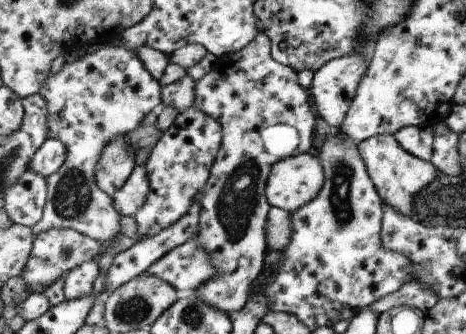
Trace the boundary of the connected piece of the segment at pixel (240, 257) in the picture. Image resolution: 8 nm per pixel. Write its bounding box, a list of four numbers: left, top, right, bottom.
[194,20,316,317]

